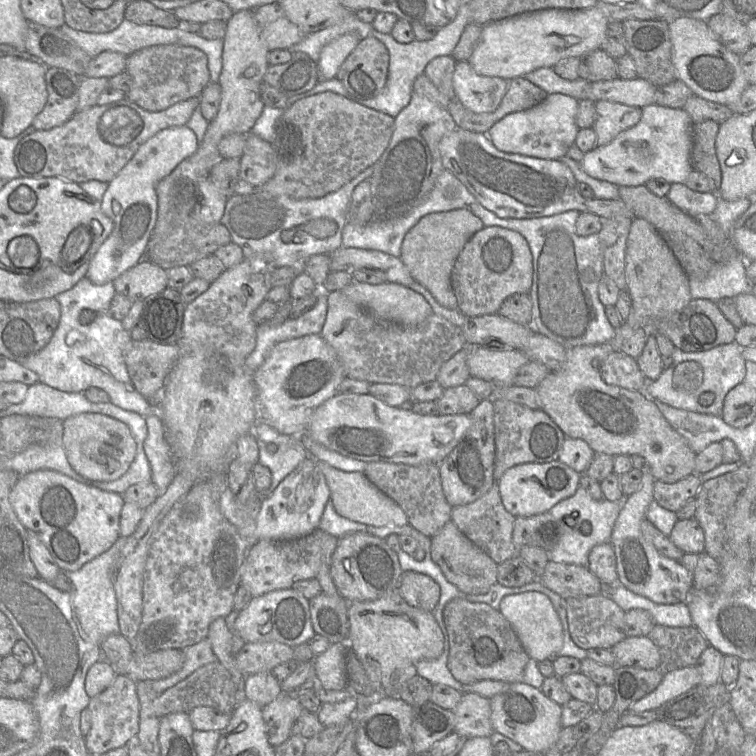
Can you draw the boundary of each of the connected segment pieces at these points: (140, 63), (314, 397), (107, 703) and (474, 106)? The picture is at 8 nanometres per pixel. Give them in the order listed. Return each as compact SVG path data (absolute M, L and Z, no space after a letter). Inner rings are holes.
M179 44L152 45L135 51L127 57L126 71L132 78L126 98L150 112L197 97L211 82L206 54L196 47Z
M320 334L281 341L253 374L259 415L278 432L299 436L307 431L314 410L337 394L344 377L335 350Z
M116 674L112 683L96 696L90 698L90 729L85 736L85 746L90 755L100 755L123 747L137 736L139 730L139 700L136 682L129 677Z
M469 61L457 62L453 73L455 98L474 113L494 111L507 92L508 82L477 74Z

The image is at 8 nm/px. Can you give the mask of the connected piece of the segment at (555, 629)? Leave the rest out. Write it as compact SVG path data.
M525 592L505 596L499 611L515 631L529 657L536 662L553 660L563 646L563 628L550 599L540 592Z

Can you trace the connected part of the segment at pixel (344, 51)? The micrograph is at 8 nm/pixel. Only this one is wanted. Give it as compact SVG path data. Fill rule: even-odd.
M348 33L339 36L324 46L317 62L320 79L330 80L335 78L339 68L360 40L356 34Z

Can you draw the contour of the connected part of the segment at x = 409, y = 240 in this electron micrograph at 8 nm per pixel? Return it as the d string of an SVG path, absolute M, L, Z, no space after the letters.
M456 209L432 213L421 218L403 239L401 261L410 275L447 309L454 310L458 306L451 286L451 273L455 260L469 239L482 228L484 228L483 222L471 211Z

